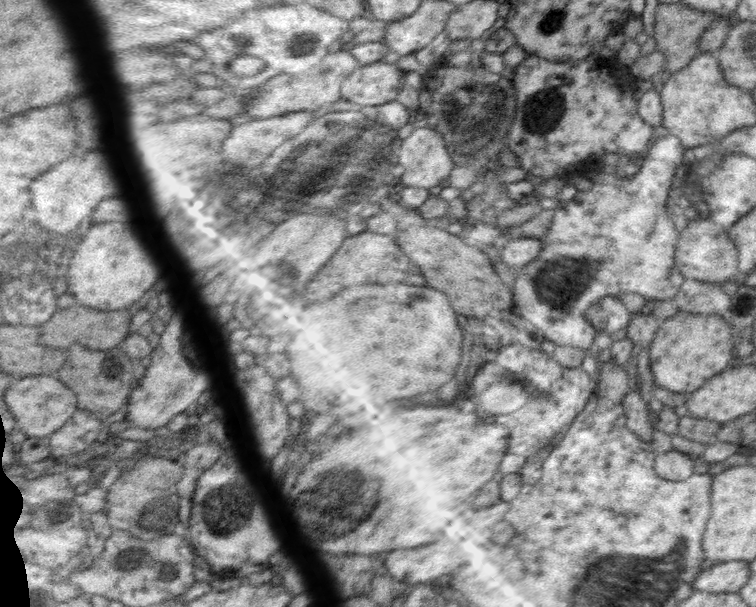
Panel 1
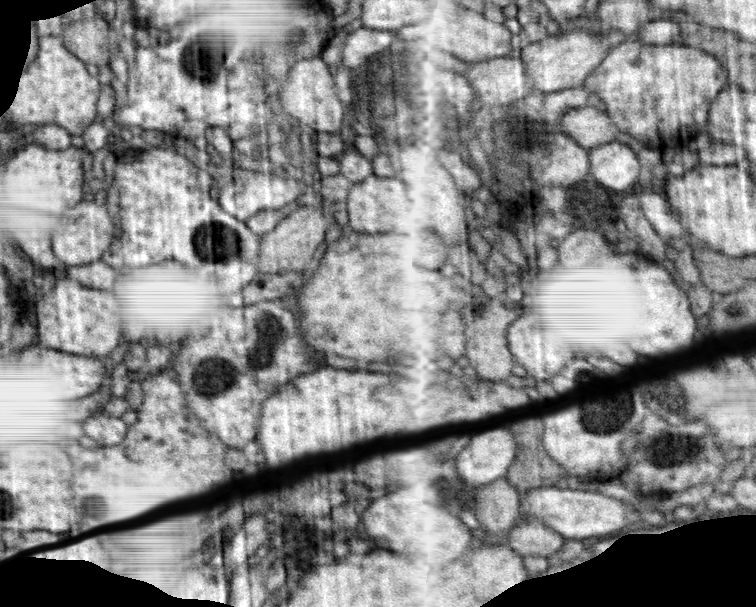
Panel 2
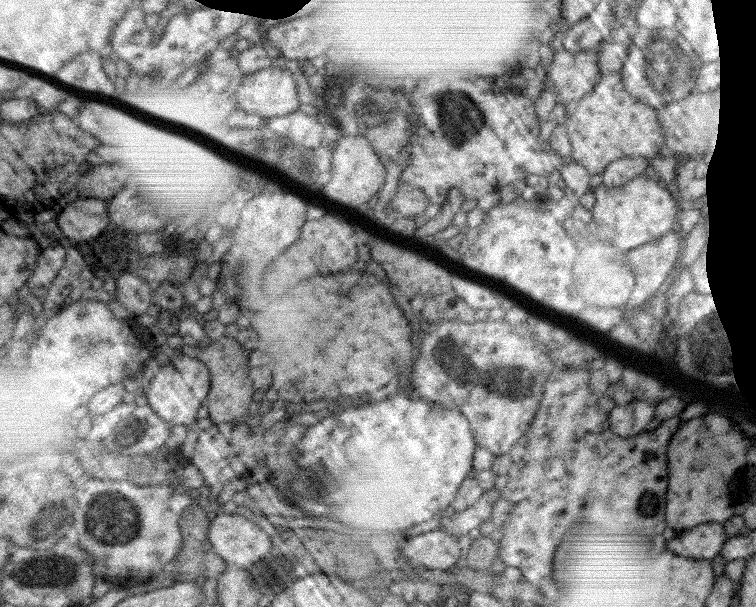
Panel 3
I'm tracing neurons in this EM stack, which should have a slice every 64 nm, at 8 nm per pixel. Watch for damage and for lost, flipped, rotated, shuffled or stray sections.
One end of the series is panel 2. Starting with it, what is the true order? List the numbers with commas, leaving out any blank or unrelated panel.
2, 3, 1

